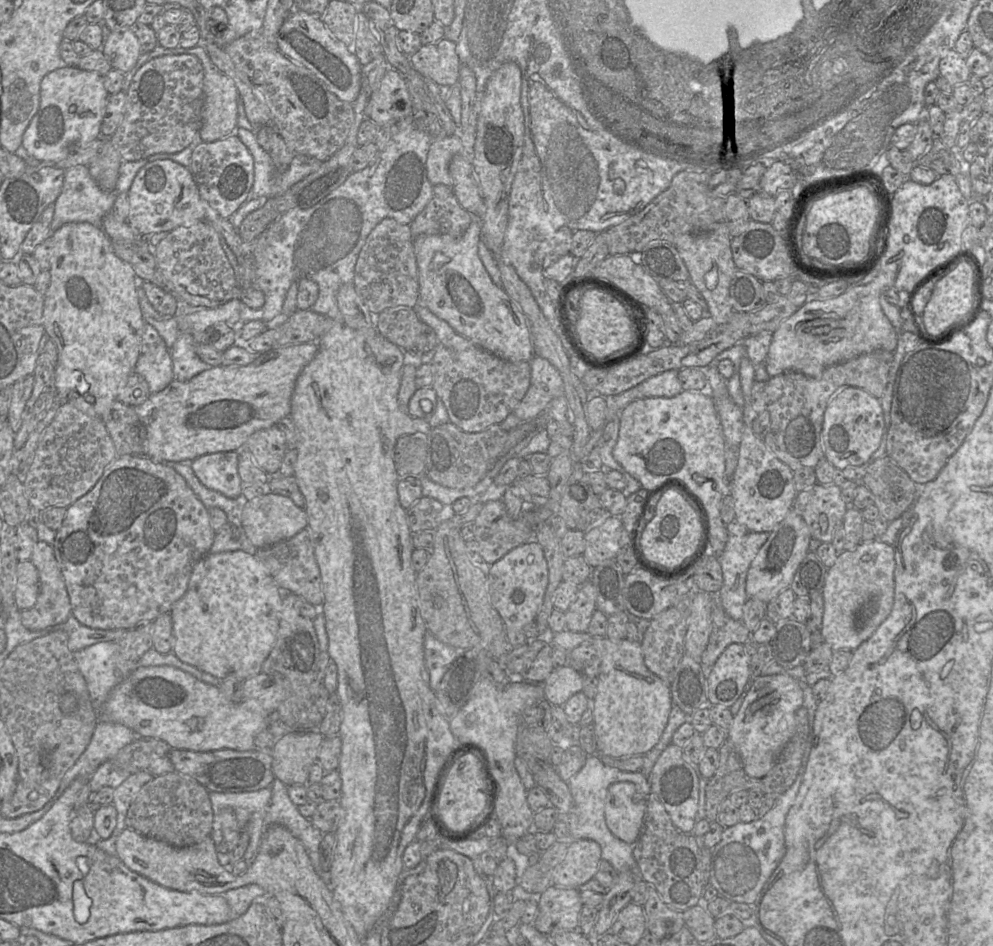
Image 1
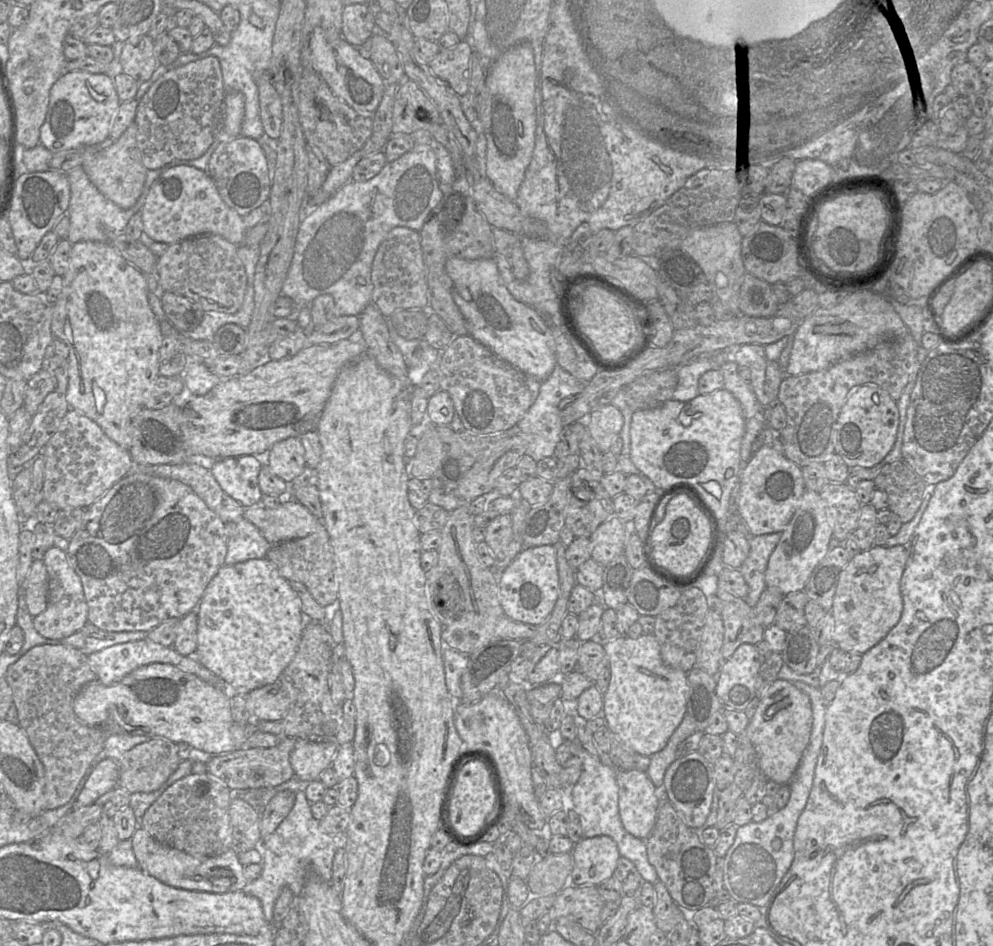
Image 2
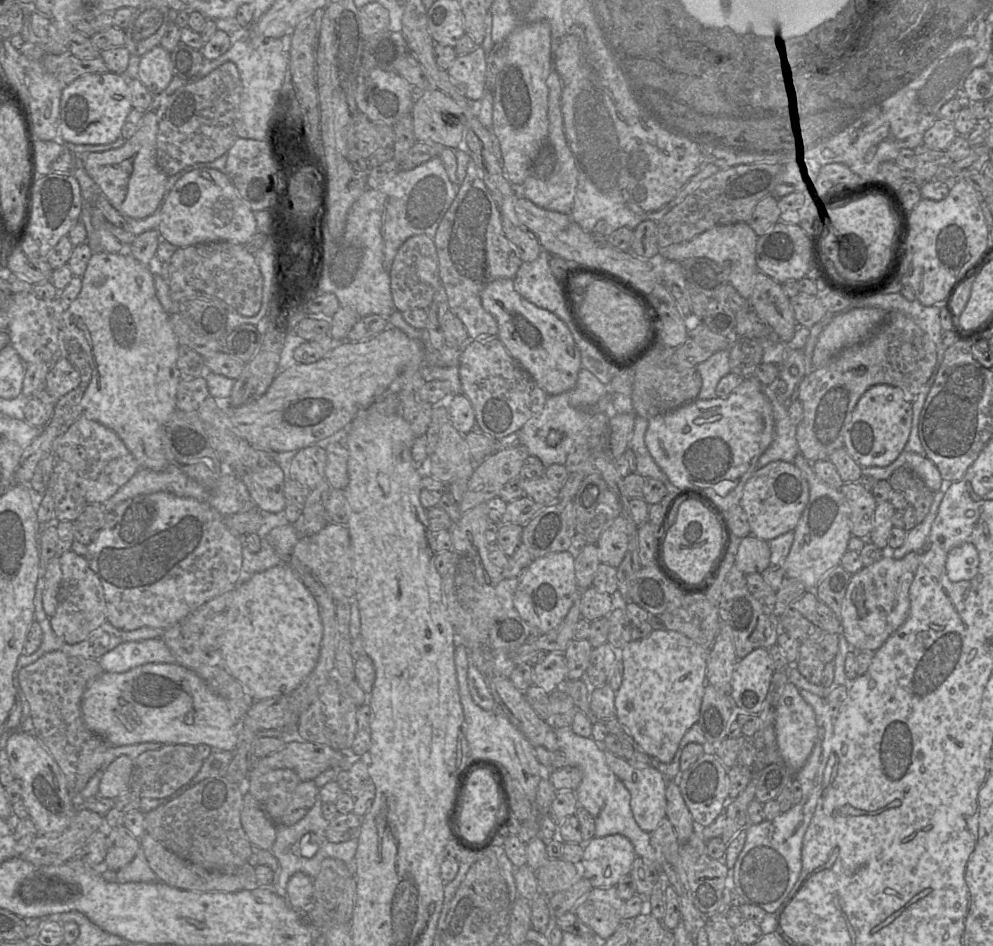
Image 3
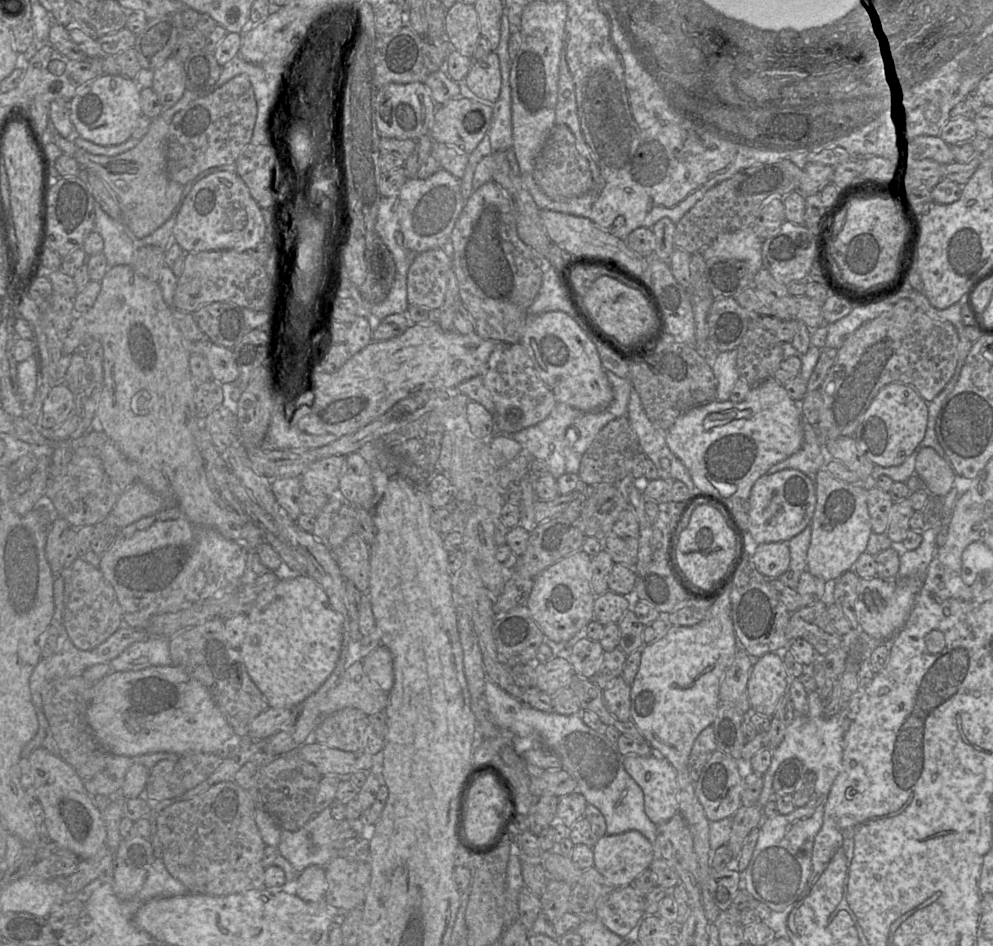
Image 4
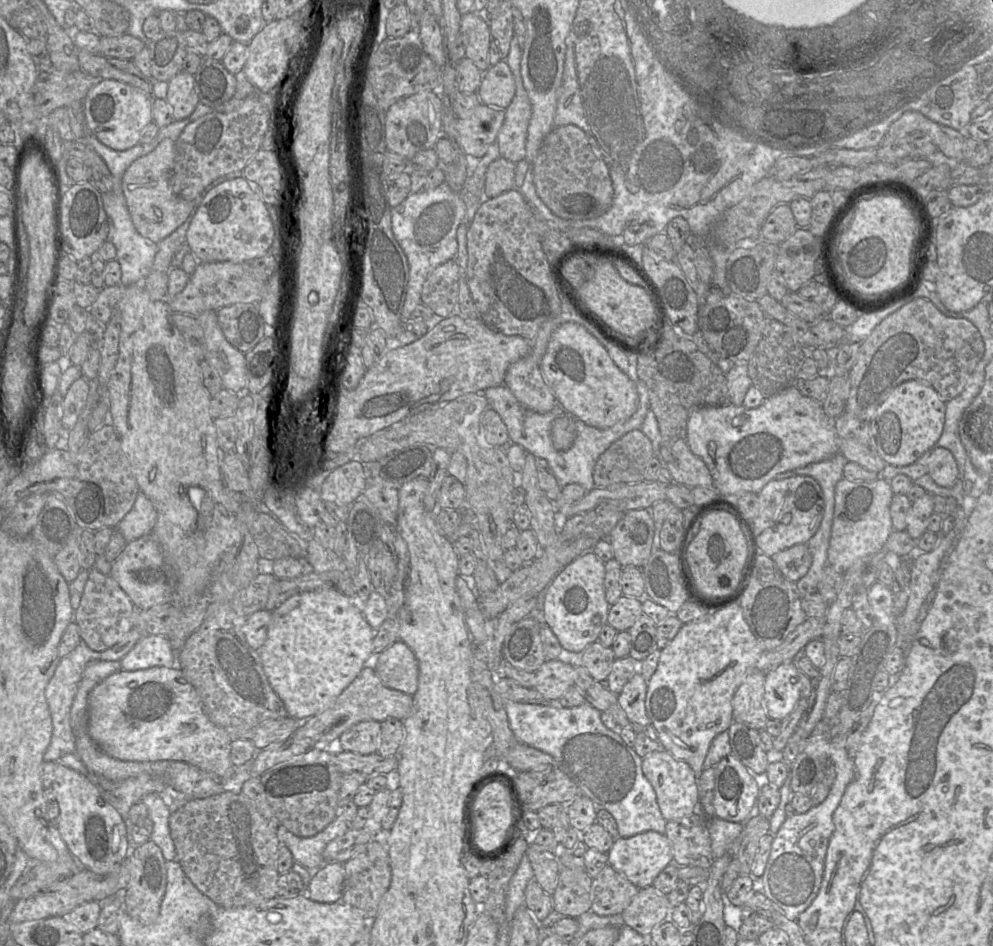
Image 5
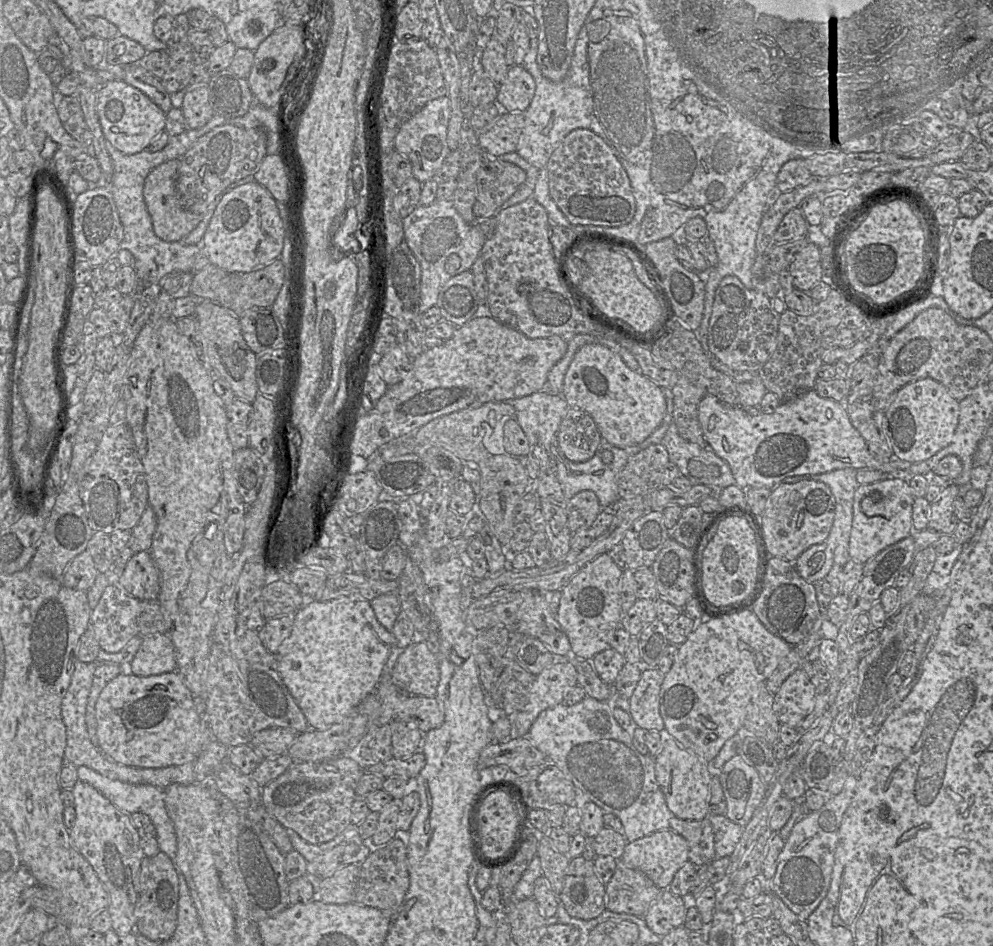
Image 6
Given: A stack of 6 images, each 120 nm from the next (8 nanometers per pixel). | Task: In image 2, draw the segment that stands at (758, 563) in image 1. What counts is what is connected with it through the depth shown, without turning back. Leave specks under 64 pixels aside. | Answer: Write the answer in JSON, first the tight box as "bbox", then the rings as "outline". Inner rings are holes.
{"bbox":[765,489,833,595],"outline":[[[805,489],[799,506],[780,534],[765,571],[766,585],[778,589],[784,595],[803,591],[814,568],[827,555],[833,537],[833,518],[819,492]]]}

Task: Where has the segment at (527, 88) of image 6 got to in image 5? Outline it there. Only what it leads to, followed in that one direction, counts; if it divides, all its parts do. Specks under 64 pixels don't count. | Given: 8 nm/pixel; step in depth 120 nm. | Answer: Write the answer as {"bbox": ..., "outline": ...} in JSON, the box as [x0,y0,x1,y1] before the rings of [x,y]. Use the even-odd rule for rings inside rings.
{"bbox":[477,59,516,109],"outline":[[[501,59],[483,72],[477,95],[483,104],[506,109],[516,92],[515,80],[507,62]]]}

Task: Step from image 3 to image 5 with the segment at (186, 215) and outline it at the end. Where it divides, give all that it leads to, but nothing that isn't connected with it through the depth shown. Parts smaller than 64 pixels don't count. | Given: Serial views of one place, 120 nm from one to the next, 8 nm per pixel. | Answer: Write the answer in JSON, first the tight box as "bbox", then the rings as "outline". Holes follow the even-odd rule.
{"bbox":[185,177,275,263],"outline":[[[243,177],[218,184],[202,198],[195,209],[186,233],[185,244],[199,262],[248,263],[264,256],[275,237],[275,228],[269,216],[267,205]]]}

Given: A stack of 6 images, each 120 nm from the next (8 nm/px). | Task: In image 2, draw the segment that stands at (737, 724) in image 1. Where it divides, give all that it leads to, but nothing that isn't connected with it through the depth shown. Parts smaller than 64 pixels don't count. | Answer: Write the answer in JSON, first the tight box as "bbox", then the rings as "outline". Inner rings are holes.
{"bbox":[745,679,813,784],"outline":[[[777,679],[761,694],[745,736],[758,755],[760,772],[778,784],[790,784],[807,748],[812,729],[813,714],[807,696],[789,681]]]}

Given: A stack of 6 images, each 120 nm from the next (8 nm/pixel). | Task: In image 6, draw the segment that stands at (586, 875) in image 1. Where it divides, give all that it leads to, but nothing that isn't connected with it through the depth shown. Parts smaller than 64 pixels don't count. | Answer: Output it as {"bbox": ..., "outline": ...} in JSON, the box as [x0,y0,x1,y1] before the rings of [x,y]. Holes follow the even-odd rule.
{"bbox":[620,830,688,890],"outline":[[[662,830],[625,846],[620,860],[647,876],[661,890],[668,890],[676,872],[688,862],[688,843],[672,830]]]}

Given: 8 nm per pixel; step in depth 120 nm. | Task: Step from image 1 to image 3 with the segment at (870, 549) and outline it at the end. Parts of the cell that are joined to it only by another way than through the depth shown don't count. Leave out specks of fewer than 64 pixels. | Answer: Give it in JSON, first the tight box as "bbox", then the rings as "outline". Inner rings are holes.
{"bbox":[840,552,918,650],"outline":[[[911,552],[901,559],[894,559],[890,554],[878,562],[863,567],[851,575],[842,605],[840,621],[841,634],[846,638],[853,650],[878,650],[895,631],[906,621],[910,609],[910,588],[918,566],[918,552]]]}

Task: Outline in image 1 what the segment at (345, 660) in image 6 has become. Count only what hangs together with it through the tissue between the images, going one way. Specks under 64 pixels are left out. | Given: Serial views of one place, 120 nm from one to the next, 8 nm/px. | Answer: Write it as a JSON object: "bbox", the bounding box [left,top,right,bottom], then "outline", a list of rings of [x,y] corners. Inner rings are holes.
{"bbox":[168,550,281,679],"outline":[[[241,550],[209,552],[195,564],[186,593],[168,612],[174,636],[172,653],[181,661],[219,679],[253,677],[262,672],[263,662],[276,642],[281,611],[281,589],[255,554]]]}

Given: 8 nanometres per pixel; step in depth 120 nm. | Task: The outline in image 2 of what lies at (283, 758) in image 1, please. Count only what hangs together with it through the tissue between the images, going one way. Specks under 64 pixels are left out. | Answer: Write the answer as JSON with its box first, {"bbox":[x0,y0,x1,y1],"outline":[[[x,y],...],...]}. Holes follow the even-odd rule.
{"bbox":[289,739,338,782],"outline":[[[296,739],[289,757],[294,777],[308,782],[318,779],[331,766],[338,747],[334,740]]]}

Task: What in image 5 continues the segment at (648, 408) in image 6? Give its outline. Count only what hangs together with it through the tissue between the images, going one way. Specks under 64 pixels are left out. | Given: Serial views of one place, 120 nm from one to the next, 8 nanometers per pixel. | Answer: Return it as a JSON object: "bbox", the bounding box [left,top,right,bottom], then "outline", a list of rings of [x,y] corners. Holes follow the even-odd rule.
{"bbox":[540,321,638,428],"outline":[[[576,321],[563,322],[554,330],[540,369],[558,405],[587,425],[610,428],[628,420],[638,409],[636,383],[618,368],[605,347]]]}

